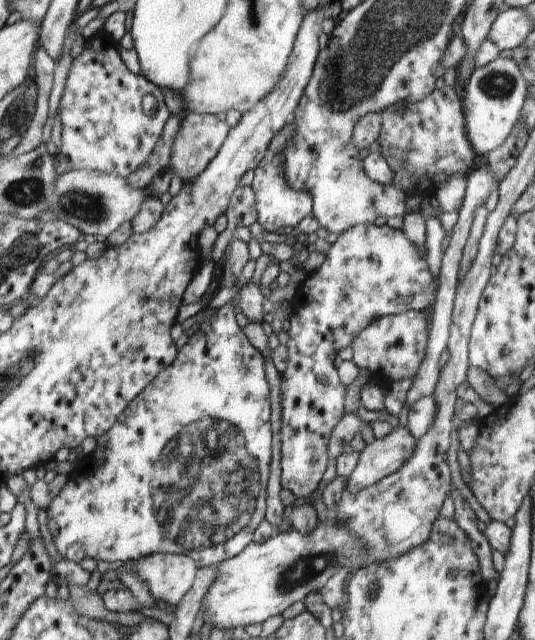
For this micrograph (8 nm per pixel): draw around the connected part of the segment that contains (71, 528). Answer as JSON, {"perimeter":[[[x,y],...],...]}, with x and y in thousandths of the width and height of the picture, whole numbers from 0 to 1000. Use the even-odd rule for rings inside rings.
{"perimeter":[[[428,472],[415,477],[396,495],[391,495],[385,506],[378,506],[378,511],[359,527],[353,527],[348,539],[333,545],[329,561],[321,564],[321,570],[307,577],[299,586],[292,586],[273,602],[273,608],[247,630],[239,630],[239,636],[232,639],[232,645],[224,645],[224,652],[217,655],[209,670],[202,670],[202,675],[194,677],[187,686],[179,686],[179,702],[172,702],[172,708],[164,708],[163,713],[153,713],[138,736],[125,741],[125,756],[112,764],[112,770],[97,780],[93,792],[88,794],[90,830],[97,834],[101,852],[112,864],[112,870],[148,881],[155,873],[168,872],[181,878],[198,877],[207,883],[221,883],[237,877],[267,873],[288,867],[288,864],[348,864],[355,866],[370,880],[370,886],[379,888],[394,883],[407,884],[415,877],[441,870],[456,861],[462,850],[473,845],[475,830],[495,813],[497,805],[497,767],[508,720],[508,689],[512,689],[512,683],[508,683],[512,673],[505,673],[505,661],[512,661],[516,652],[508,647],[508,636],[505,636],[505,605],[501,605],[501,592],[497,592],[493,558],[456,523],[456,517],[439,498],[441,488],[443,484],[434,472]],[[404,703],[407,713],[415,717],[415,733],[411,733],[411,742],[415,744],[409,752],[394,755],[393,764],[389,745],[374,748],[372,742],[381,736],[381,730],[389,730],[389,720],[400,720],[404,730],[407,730],[407,723],[411,723],[407,714],[389,711],[389,708]]]}

